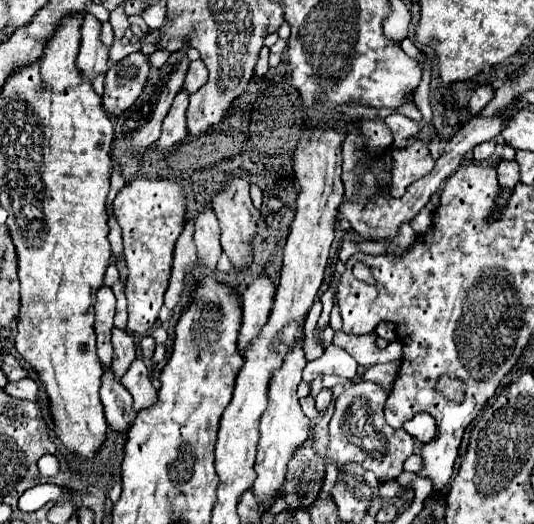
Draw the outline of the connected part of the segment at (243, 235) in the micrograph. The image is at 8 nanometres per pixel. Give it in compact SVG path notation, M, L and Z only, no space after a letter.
M233 175L231 181L227 181L223 185L223 189L213 195L213 211L215 211L215 215L219 219L219 227L221 227L223 253L229 257L229 261L233 263L235 269L247 269L253 259L253 243L251 241L257 233L257 221L261 217L259 211L251 203L249 183Z

